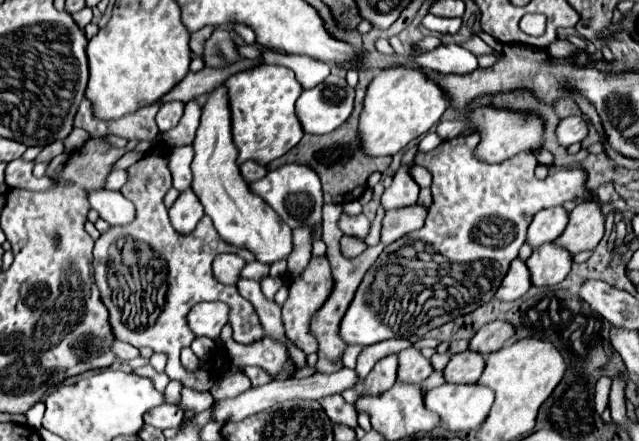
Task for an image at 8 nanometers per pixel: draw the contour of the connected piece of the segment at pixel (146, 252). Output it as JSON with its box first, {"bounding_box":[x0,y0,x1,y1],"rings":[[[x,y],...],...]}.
{"bounding_box":[94,145,264,391],"rings":[[[162,145],[152,147],[150,153],[146,153],[146,157],[142,161],[138,161],[136,165],[132,165],[128,169],[128,183],[122,187],[122,193],[126,193],[126,199],[130,199],[136,205],[136,219],[126,227],[110,227],[110,231],[100,235],[100,239],[94,245],[94,271],[96,271],[94,275],[96,275],[96,283],[100,289],[102,301],[110,311],[110,323],[112,323],[114,335],[138,349],[152,347],[154,351],[168,353],[166,375],[172,381],[180,381],[182,387],[188,387],[188,389],[210,391],[212,385],[216,383],[214,375],[210,375],[204,369],[188,371],[180,363],[180,349],[188,347],[196,339],[196,335],[188,327],[186,315],[200,301],[224,301],[232,309],[234,339],[238,343],[254,343],[256,339],[260,339],[264,335],[264,331],[260,327],[260,319],[256,319],[256,315],[252,311],[252,305],[246,299],[242,299],[242,295],[236,291],[236,285],[224,285],[224,283],[216,281],[216,277],[212,273],[212,261],[222,251],[236,253],[236,255],[244,257],[246,261],[254,261],[254,257],[248,249],[226,243],[214,229],[210,217],[202,217],[198,227],[188,235],[176,233],[176,229],[170,225],[168,209],[164,207],[164,195],[172,187],[172,175],[166,167],[164,153],[166,153],[166,149]]]}

